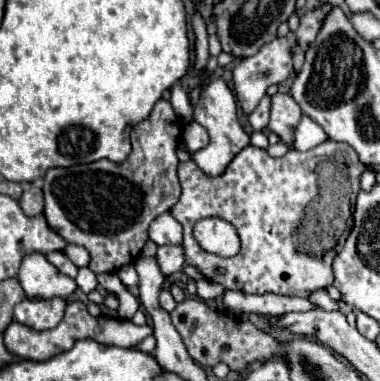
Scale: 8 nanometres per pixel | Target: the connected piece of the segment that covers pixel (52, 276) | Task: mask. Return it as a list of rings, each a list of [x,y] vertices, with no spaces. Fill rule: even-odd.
[[[34,252],[22,260],[18,280],[28,298],[54,298],[70,296],[76,290],[76,282],[58,272],[44,254]]]

